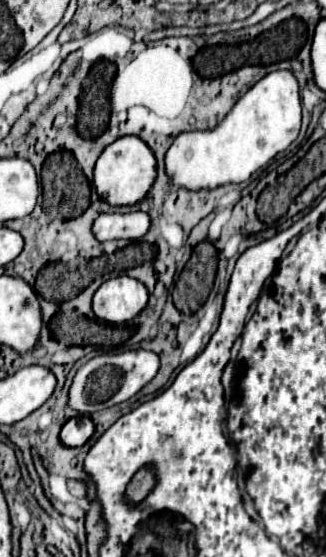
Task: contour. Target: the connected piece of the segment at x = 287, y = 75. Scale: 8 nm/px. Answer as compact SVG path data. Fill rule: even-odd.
M273 71L259 79L213 131L179 135L167 151L165 167L175 187L211 189L247 181L277 153L285 151L299 135L301 101L299 85L291 71Z

